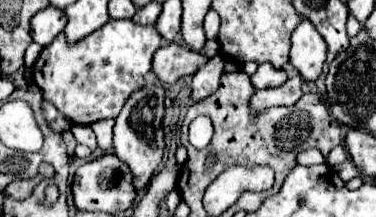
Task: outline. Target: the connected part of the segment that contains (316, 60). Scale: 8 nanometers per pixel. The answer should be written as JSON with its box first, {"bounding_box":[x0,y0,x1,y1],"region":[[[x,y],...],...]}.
{"bounding_box":[289,20,325,80],"region":[[[303,20],[301,26],[293,30],[291,36],[291,56],[289,62],[295,66],[295,70],[305,80],[317,80],[323,72],[325,62],[325,40],[315,30],[315,26],[309,20]]]}

